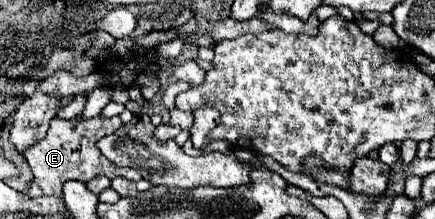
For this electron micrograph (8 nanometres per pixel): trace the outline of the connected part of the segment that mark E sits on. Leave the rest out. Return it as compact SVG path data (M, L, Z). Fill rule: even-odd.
M119 116L113 118L91 118L91 120L61 120L61 118L53 118L49 124L49 132L47 136L37 142L35 146L27 148L23 152L27 164L33 170L33 182L29 186L29 190L25 192L25 196L59 196L61 198L61 186L65 180L79 180L79 182L89 182L91 178L105 174L107 178L115 178L115 176L123 176L127 180L141 180L139 172L133 168L119 168L115 166L111 160L107 160L99 150L97 150L97 140L113 134L115 130L119 130L123 126L123 122L119 120Z

